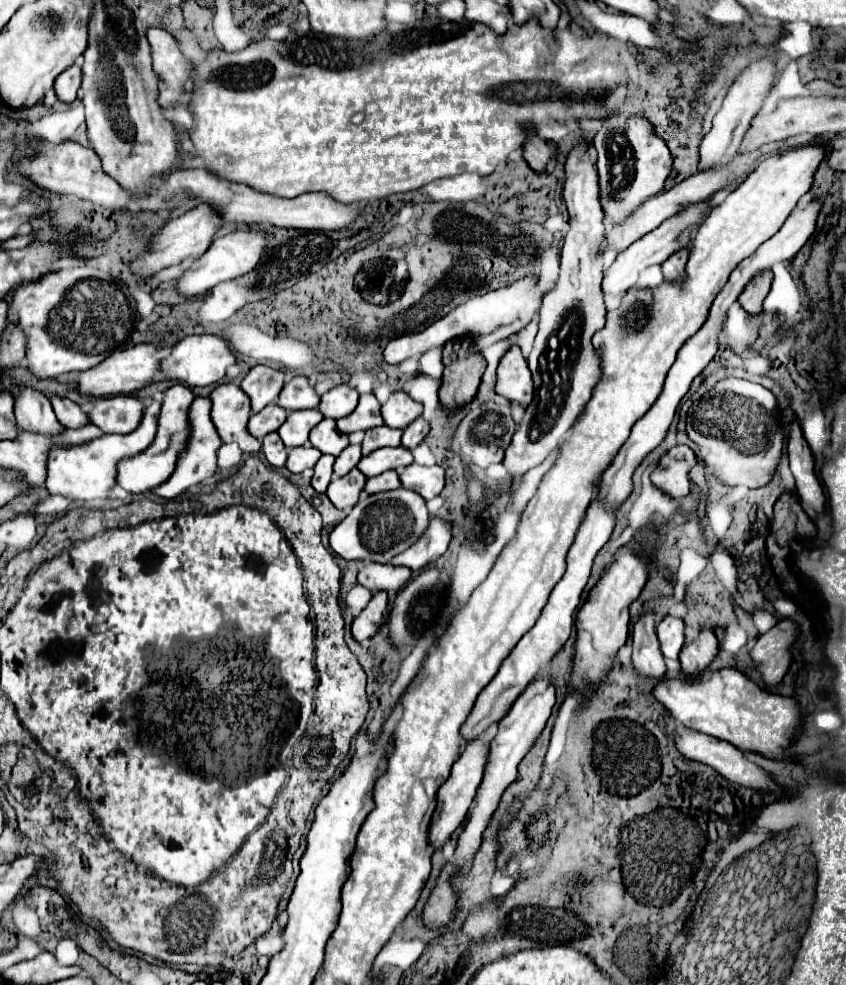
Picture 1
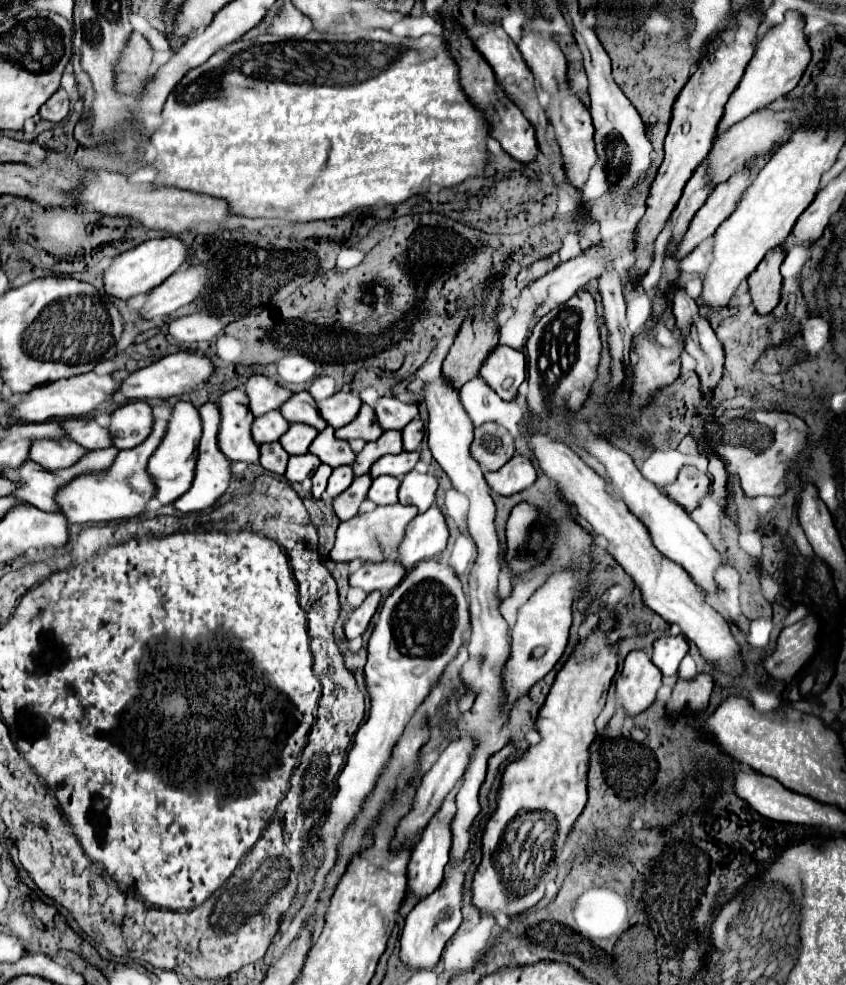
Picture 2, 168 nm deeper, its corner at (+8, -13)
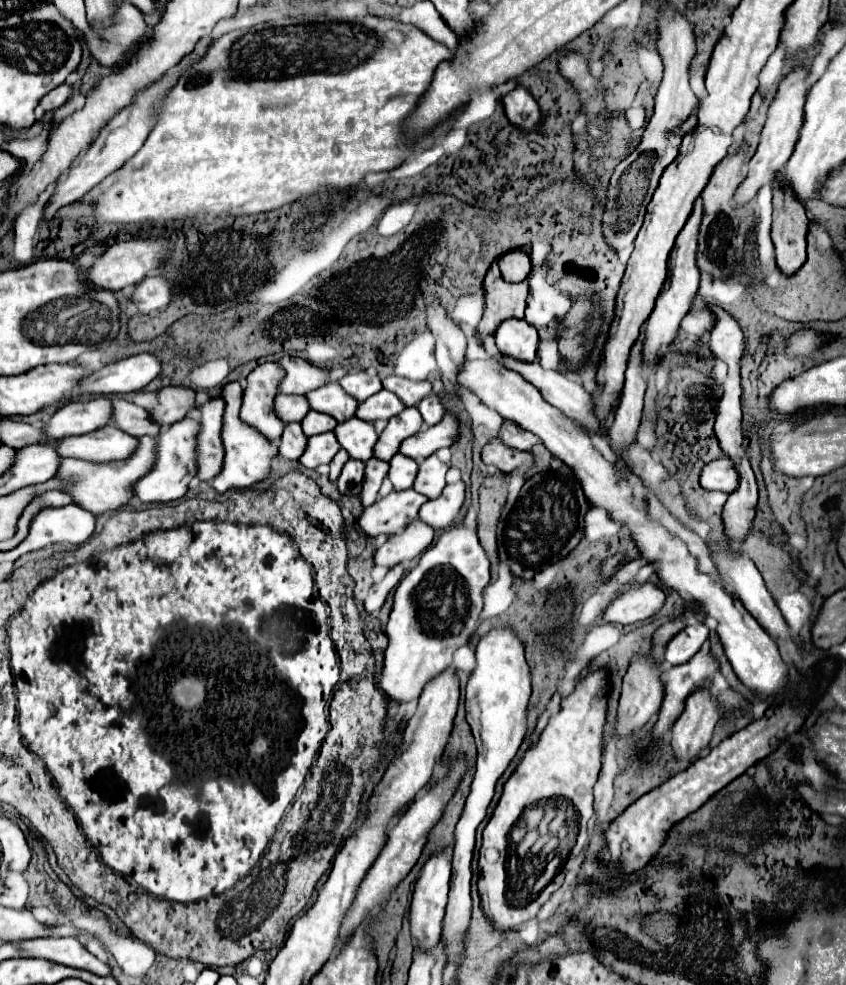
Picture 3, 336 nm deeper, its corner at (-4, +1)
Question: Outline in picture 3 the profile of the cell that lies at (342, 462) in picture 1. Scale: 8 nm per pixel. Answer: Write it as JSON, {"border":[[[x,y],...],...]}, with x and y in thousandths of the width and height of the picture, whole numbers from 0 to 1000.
{"border":[[[413,467],[408,473],[405,473],[405,479],[398,487],[398,493],[401,493],[401,499],[403,502],[424,502],[427,497],[427,489],[429,489],[429,477],[431,477],[431,469],[424,469],[424,467]]]}

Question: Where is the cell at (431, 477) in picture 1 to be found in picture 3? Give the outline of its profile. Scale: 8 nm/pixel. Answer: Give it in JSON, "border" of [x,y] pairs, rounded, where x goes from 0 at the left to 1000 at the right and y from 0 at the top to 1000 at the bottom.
{"border":[[[509,461],[507,465],[502,465],[495,471],[491,497],[495,502],[502,502],[507,508],[519,506],[521,497],[526,495],[526,481],[528,481],[528,477],[531,477],[531,473],[524,471],[514,461]]]}

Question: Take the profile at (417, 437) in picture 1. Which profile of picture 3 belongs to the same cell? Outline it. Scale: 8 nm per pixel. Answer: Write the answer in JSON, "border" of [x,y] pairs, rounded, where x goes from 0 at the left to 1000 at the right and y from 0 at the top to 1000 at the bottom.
{"border":[[[507,400],[505,404],[500,404],[500,406],[495,408],[493,416],[498,418],[500,428],[502,428],[505,432],[514,432],[517,428],[521,428],[521,424],[524,424],[524,420],[526,420],[526,416],[524,416],[524,412],[521,412],[521,408],[519,408],[519,404],[517,404],[514,400]]]}

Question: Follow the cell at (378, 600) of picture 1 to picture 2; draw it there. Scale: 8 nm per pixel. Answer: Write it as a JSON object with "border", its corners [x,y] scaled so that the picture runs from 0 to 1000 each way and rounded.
{"border":[[[439,601],[431,611],[417,619],[417,623],[413,625],[413,629],[408,631],[408,644],[410,644],[410,650],[417,650],[417,648],[424,648],[434,636],[436,636],[436,629],[441,627],[441,623],[446,621],[446,615],[448,615],[448,609],[450,609],[450,601]]]}

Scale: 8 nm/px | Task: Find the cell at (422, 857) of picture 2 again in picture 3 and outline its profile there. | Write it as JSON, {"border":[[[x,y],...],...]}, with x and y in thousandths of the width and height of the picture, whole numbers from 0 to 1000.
{"border":[[[514,865],[498,881],[498,889],[488,904],[486,914],[486,950],[491,960],[498,962],[514,962],[521,954],[521,936],[526,930],[528,920],[528,906],[531,906],[531,891],[533,891],[533,871],[526,865]]]}

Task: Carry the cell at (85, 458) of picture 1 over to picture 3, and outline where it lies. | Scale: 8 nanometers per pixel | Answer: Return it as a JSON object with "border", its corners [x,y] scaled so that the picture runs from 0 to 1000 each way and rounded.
{"border":[[[223,422],[190,437],[190,441],[183,445],[183,469],[178,477],[155,493],[157,506],[167,510],[204,510],[219,504],[223,489],[230,483],[230,443],[233,439],[235,439],[235,428]]]}

